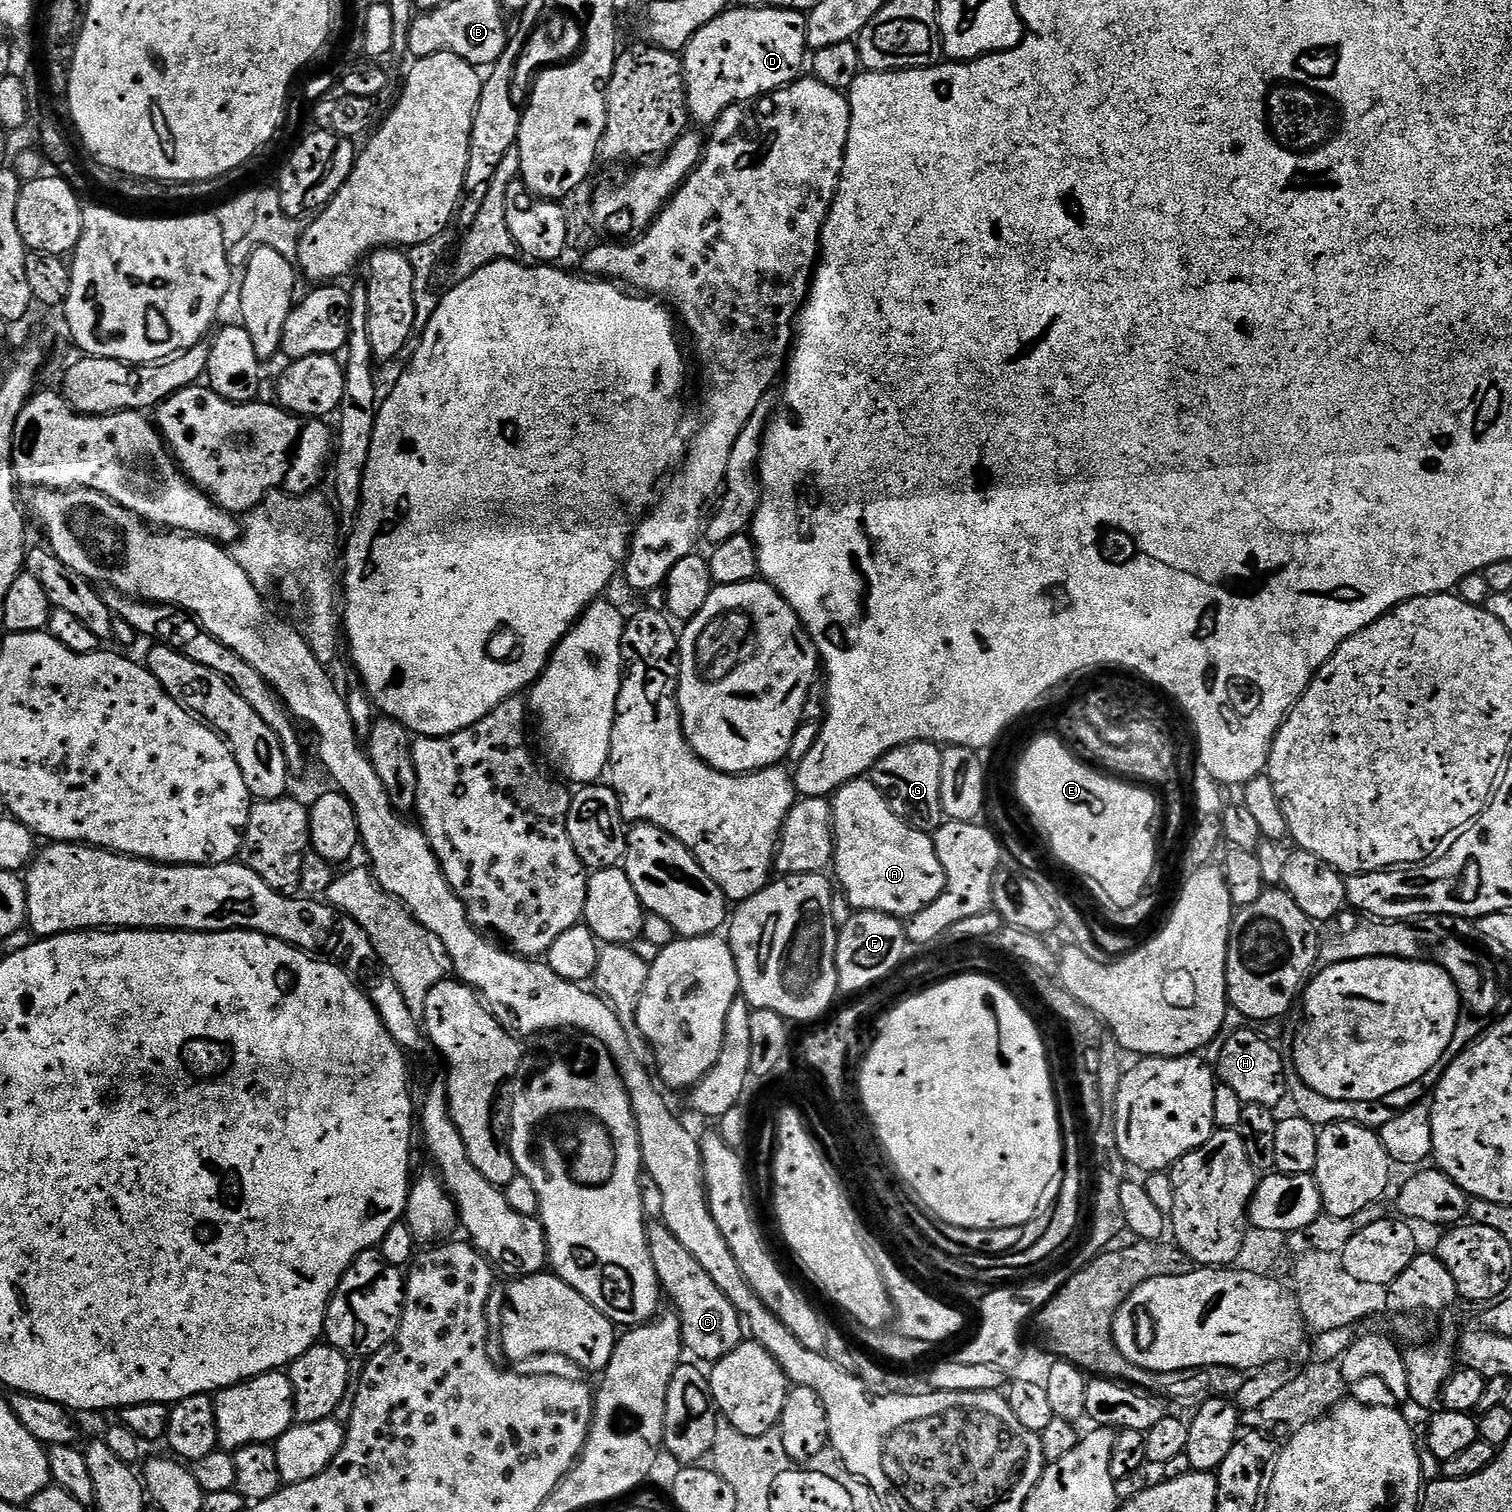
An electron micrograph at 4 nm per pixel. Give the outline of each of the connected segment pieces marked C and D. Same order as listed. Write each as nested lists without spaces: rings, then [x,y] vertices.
[[[649,1223],[647,1229],[650,1258],[660,1279],[663,1295],[672,1299],[671,1307],[680,1318],[683,1347],[688,1356],[697,1356],[692,1358],[700,1362],[705,1360],[705,1365],[712,1366],[716,1361],[726,1358],[745,1339],[746,1328],[742,1317],[730,1298],[726,1298],[726,1294],[714,1286],[710,1274],[706,1274],[706,1270],[694,1262],[694,1254],[690,1254],[690,1250],[686,1250],[686,1246],[682,1246],[674,1234],[670,1234],[664,1223]]]
[[[743,6],[729,7],[718,18],[714,18],[714,22],[710,22],[706,26],[702,26],[702,30],[698,30],[698,34],[694,34],[694,38],[690,38],[690,42],[685,46],[682,53],[682,75],[684,77],[684,91],[688,93],[688,102],[686,111],[693,121],[696,120],[700,124],[712,124],[727,108],[732,108],[735,104],[744,104],[755,102],[762,96],[777,92],[779,88],[785,88],[788,84],[801,79],[803,70],[806,68],[806,61],[809,59],[810,49],[808,46],[808,18],[805,13],[796,12],[793,8],[745,8]]]

